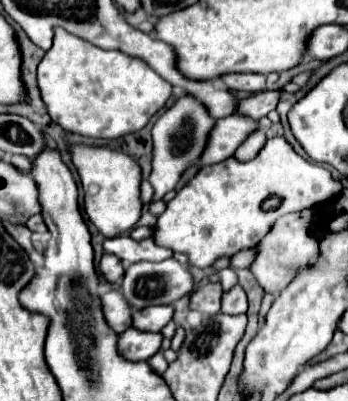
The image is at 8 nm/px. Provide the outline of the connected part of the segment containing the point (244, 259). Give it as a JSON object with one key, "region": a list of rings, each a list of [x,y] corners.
{"region":[[[252,247],[252,249],[244,249],[244,251],[240,251],[240,253],[236,253],[236,257],[232,257],[232,267],[234,269],[240,269],[240,267],[250,267],[252,265],[252,261],[256,259],[256,255],[258,255],[258,249],[256,247]]]}

